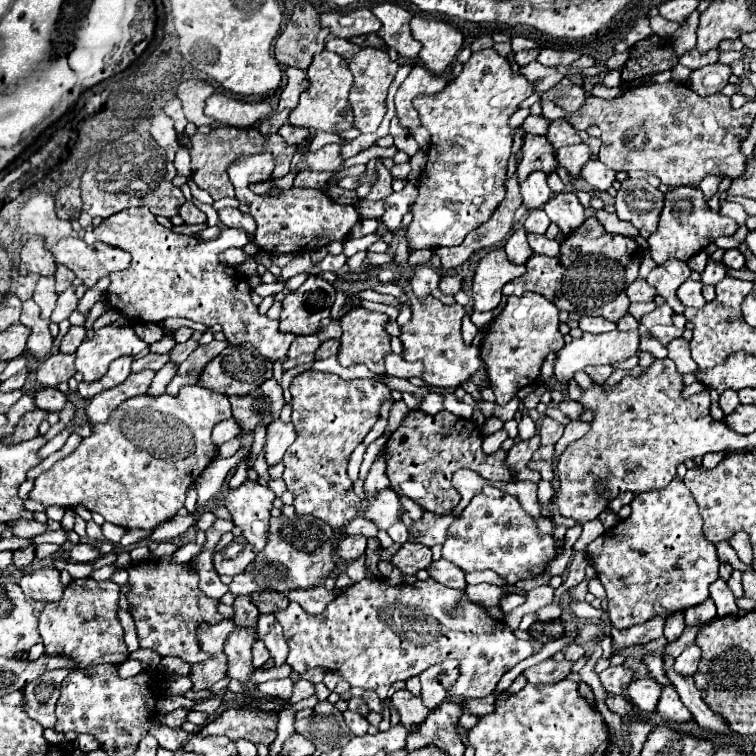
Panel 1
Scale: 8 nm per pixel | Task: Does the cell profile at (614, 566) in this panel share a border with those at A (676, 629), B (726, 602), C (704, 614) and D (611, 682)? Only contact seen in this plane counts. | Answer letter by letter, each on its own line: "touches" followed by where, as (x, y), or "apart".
A: touches (674, 612)
B: touches (710, 585)
C: touches (695, 605)
D: apart

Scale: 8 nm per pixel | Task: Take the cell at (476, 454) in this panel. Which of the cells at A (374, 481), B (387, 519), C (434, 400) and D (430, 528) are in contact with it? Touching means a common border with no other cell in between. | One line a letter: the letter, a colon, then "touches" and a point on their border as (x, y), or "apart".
A: touches (386, 466)
B: touches (395, 491)
C: touches (430, 413)
D: touches (437, 513)

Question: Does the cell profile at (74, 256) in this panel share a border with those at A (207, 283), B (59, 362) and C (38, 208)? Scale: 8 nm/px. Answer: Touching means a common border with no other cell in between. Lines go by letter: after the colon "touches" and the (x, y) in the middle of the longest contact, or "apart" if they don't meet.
A: touches (115, 247)
B: apart
C: touches (58, 241)

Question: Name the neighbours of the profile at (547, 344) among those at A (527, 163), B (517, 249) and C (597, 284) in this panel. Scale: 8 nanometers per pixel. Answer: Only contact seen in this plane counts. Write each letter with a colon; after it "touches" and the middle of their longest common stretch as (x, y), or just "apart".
A: apart
B: apart
C: touches (539, 295)

